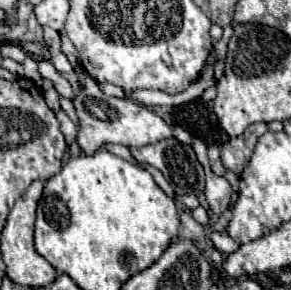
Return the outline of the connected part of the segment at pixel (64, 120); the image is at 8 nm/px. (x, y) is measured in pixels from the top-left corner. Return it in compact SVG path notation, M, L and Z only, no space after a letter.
M63 109L57 111L57 119L59 119L59 123L61 123L61 131L63 131L67 143L71 145L71 143L75 141L75 137L77 137L77 127L75 127L75 123L67 117L67 113L65 113Z

